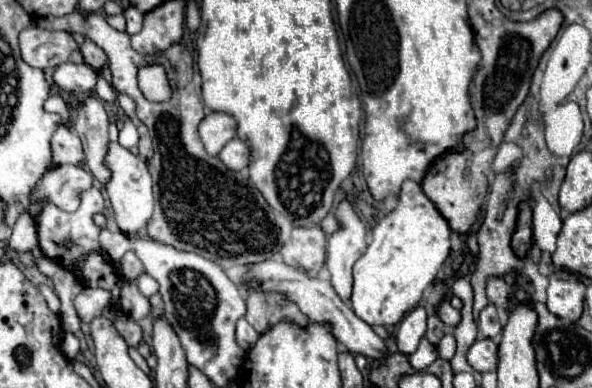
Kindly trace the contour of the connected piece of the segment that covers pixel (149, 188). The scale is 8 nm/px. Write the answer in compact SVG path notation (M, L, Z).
M109 142L103 164L107 164L111 172L111 180L107 180L105 190L111 200L115 222L121 228L121 232L137 234L141 228L145 228L145 224L153 214L153 184L151 184L151 174L147 170L147 164L131 150L123 148L119 142Z

